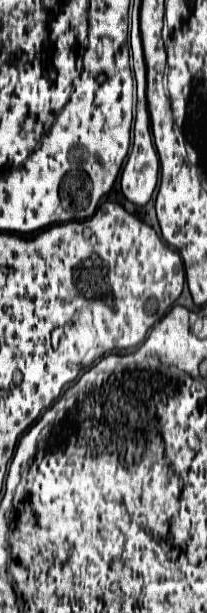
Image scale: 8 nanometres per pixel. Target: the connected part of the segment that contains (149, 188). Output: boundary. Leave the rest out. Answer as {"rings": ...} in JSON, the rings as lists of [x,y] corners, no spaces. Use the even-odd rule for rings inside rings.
{"rings":[[[132,36],[132,58],[134,58],[134,74],[136,74],[136,82],[138,82],[138,104],[136,104],[136,118],[134,118],[134,146],[132,152],[124,164],[122,176],[120,176],[120,190],[126,196],[126,200],[130,200],[136,206],[146,206],[156,190],[158,184],[158,152],[152,144],[152,134],[150,134],[150,114],[148,114],[148,106],[146,106],[146,64],[144,64],[144,54],[142,54],[142,40],[140,36],[134,38]]]}

